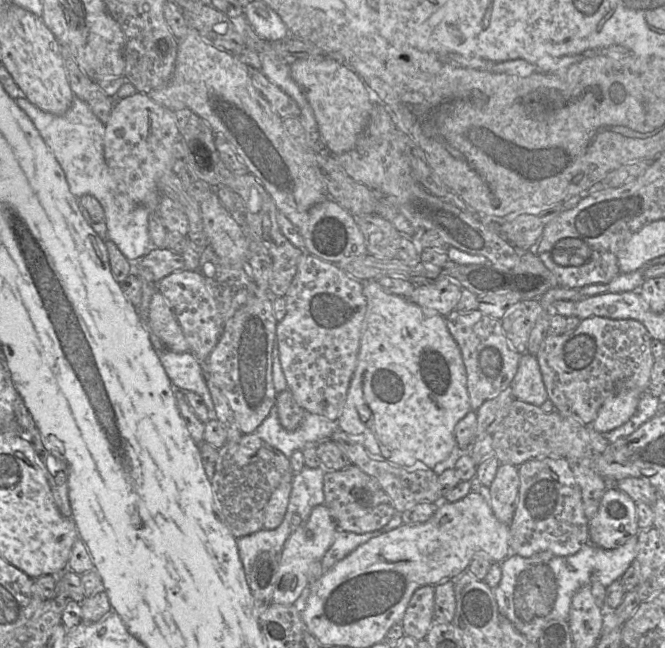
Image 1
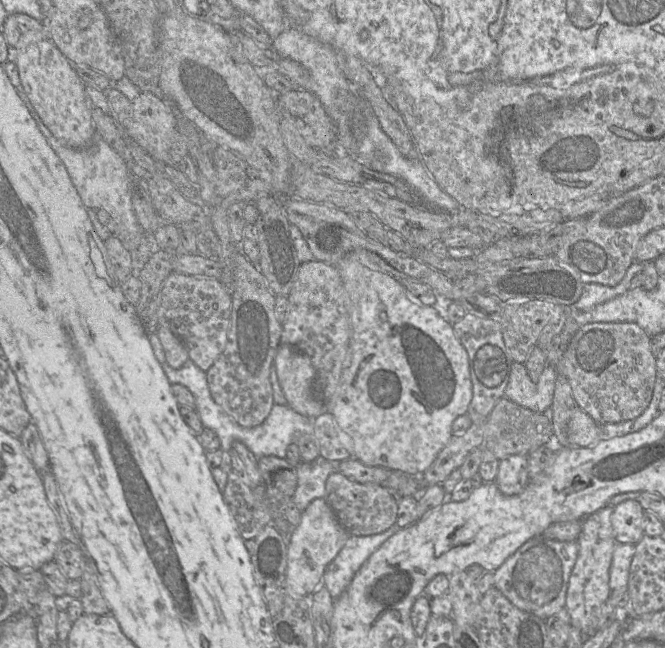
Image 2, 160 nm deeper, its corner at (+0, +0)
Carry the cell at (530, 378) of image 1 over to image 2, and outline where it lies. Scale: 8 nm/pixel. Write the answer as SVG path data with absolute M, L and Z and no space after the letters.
M513 362L505 397L532 411L542 413L551 408L557 371L546 365L537 383L534 383L522 363Z

